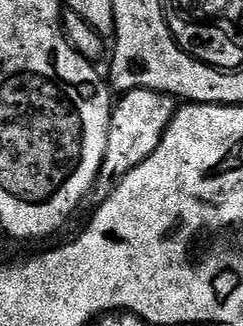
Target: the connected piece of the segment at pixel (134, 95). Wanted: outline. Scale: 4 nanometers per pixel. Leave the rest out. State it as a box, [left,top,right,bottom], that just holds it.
[91,88,179,202]

